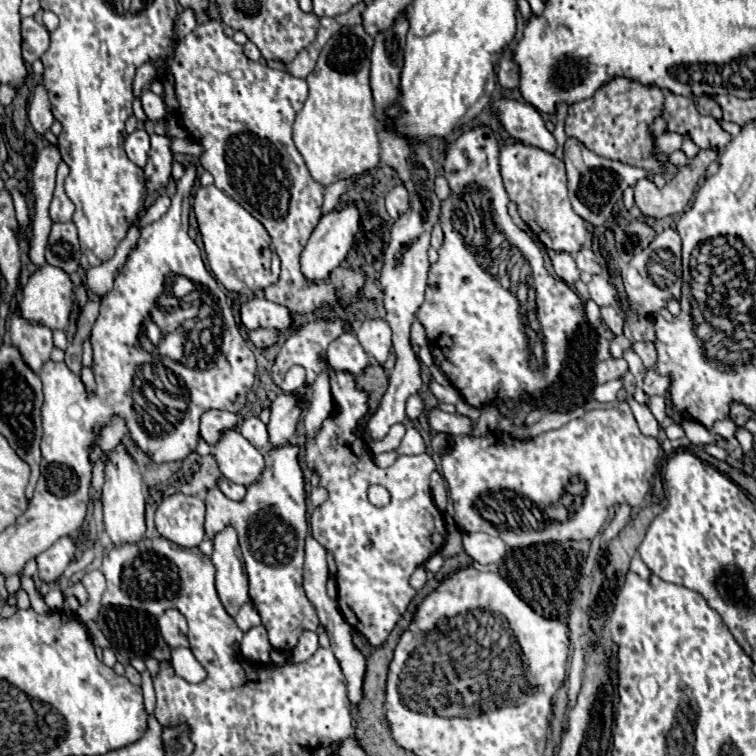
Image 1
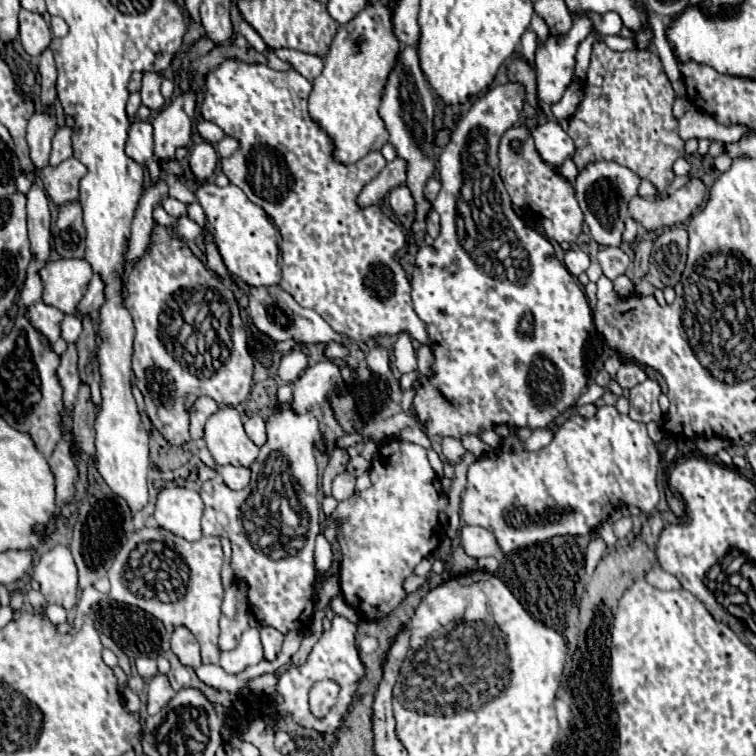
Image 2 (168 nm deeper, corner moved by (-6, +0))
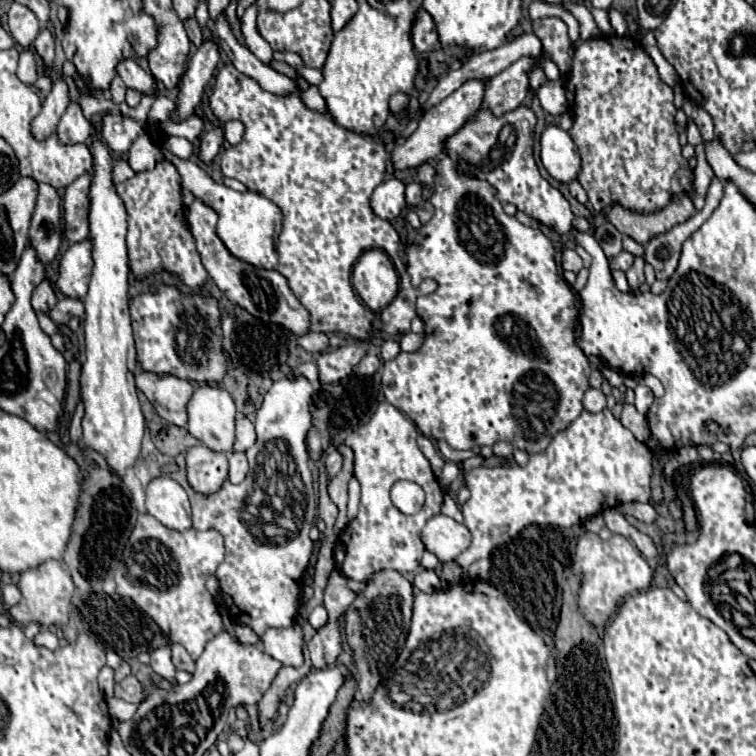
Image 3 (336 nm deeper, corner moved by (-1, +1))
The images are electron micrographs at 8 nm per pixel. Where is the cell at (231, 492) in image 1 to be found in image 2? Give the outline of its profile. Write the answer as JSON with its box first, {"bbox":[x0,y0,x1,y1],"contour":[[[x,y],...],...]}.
{"bbox":[220,466,250,490],"contour":[[[222,466],[220,468],[222,480],[232,490],[244,490],[246,484],[250,484],[250,470],[248,468],[234,468],[234,466]]]}

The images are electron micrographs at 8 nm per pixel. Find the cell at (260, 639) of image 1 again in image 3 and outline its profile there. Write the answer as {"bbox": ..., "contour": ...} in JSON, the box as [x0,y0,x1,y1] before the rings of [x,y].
{"bbox":[261,623,303,665],"contour":[[[299,623],[287,629],[269,629],[261,641],[265,643],[267,655],[281,661],[283,665],[303,665],[303,629]]]}

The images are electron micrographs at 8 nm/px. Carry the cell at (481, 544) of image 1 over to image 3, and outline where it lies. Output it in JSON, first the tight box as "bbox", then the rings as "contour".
{"bbox":[421,513,469,563],"contour":[[[439,513],[423,527],[421,543],[441,563],[447,563],[453,561],[465,547],[469,547],[469,529],[455,519]]]}

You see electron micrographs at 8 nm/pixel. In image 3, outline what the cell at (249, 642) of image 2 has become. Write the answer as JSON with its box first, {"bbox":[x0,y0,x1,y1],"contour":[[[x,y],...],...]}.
{"bbox":[235,625,259,645],"contour":[[[235,625],[235,635],[237,635],[237,639],[239,639],[241,643],[253,645],[253,643],[259,641],[257,633],[255,633],[251,627],[247,627],[247,625]]]}

